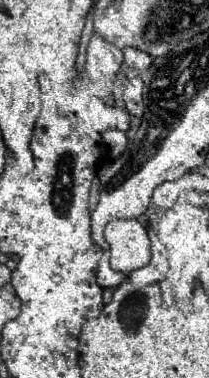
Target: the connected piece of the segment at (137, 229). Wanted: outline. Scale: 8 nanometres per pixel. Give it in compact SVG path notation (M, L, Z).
M115 220L105 226L105 238L111 244L111 268L129 274L145 266L151 258L149 238L139 220Z

